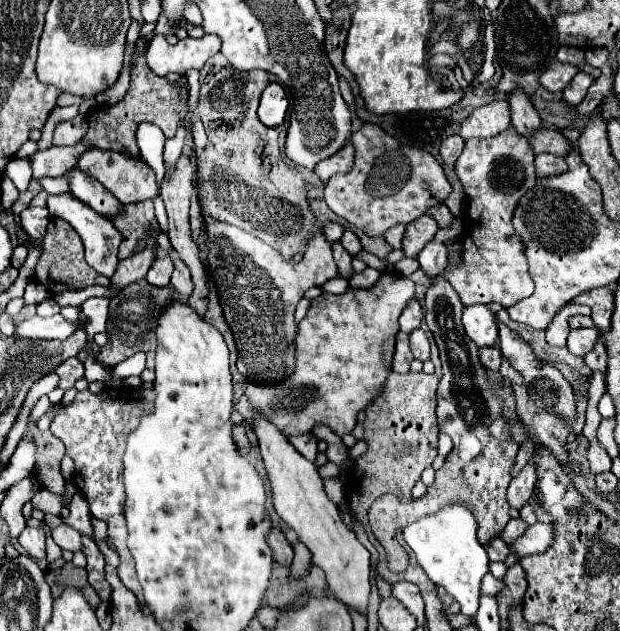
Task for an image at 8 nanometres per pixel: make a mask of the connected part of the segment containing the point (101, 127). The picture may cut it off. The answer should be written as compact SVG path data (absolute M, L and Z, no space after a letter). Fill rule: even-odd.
M141 54L131 70L131 86L125 98L113 106L99 106L95 108L87 120L89 120L89 132L85 134L83 142L89 142L97 148L129 148L129 154L139 156L137 140L135 140L135 130L141 122L151 122L151 124L165 124L167 136L175 136L177 126L179 126L179 116L181 110L185 110L187 104L187 90L185 90L183 76L177 82L169 82L163 76L157 76L149 66L145 56Z

